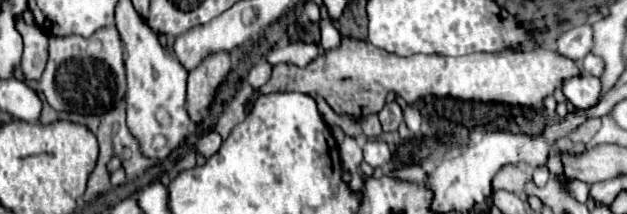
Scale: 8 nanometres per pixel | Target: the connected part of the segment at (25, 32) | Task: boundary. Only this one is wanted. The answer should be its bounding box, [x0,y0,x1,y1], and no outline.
[18,21,48,81]

